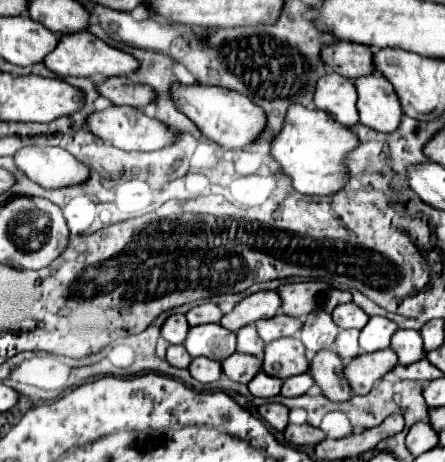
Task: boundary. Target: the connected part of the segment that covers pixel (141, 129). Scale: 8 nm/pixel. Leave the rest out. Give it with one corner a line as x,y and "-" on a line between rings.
110,106
102,112
92,112
88,116
88,130
92,130
92,134
96,134
104,142
110,142
120,150
150,152
150,150
160,150
162,146
168,146
174,140
174,134
162,122
158,122
156,118
148,118
136,108
128,106

